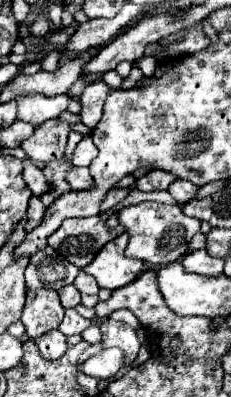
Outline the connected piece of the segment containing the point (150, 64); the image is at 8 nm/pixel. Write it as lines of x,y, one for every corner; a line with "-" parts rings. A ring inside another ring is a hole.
142,56
136,60
133,65
137,65
144,76
150,77
154,74
156,68
159,65
159,60
153,56

